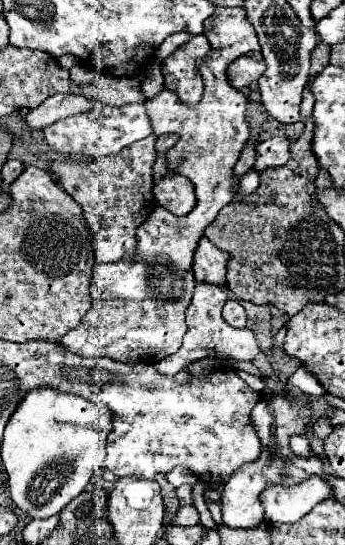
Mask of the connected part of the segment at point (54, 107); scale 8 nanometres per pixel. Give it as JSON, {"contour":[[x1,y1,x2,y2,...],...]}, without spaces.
{"contour":[[53,95,51,99,45,99,43,105,31,109,27,113,27,125,33,129,43,129,63,117,79,115,85,111,91,111,97,105,95,99,87,99,83,95]]}

